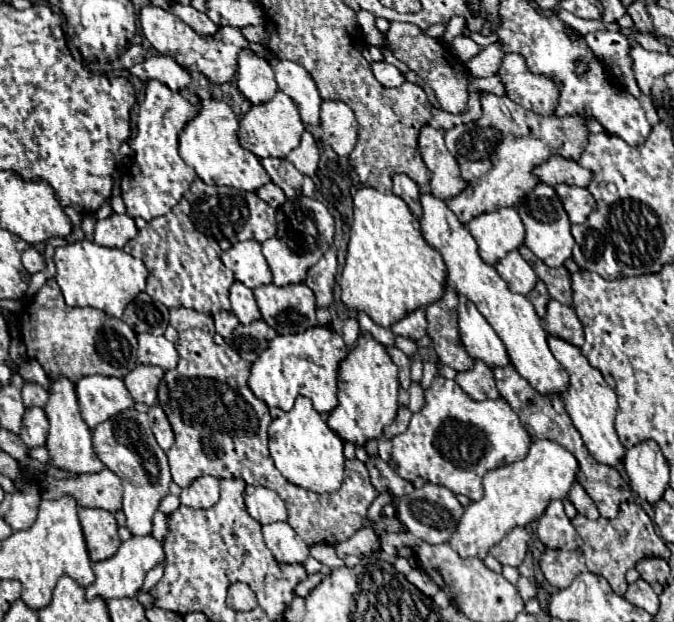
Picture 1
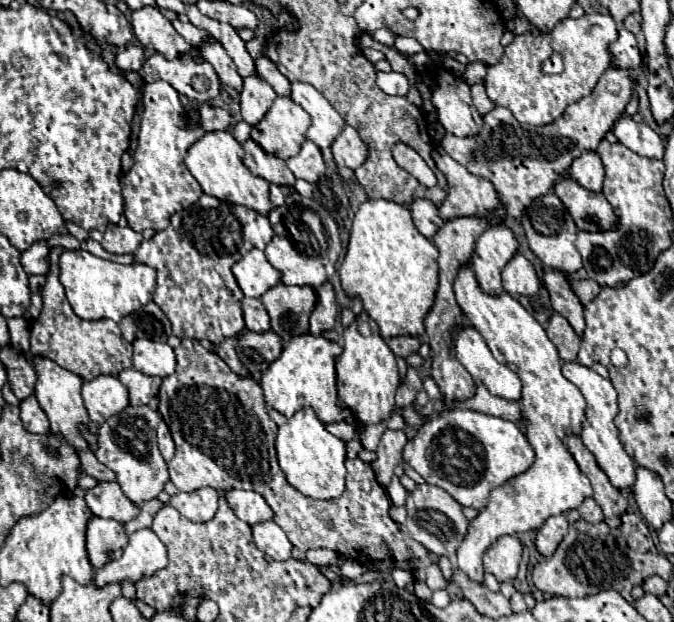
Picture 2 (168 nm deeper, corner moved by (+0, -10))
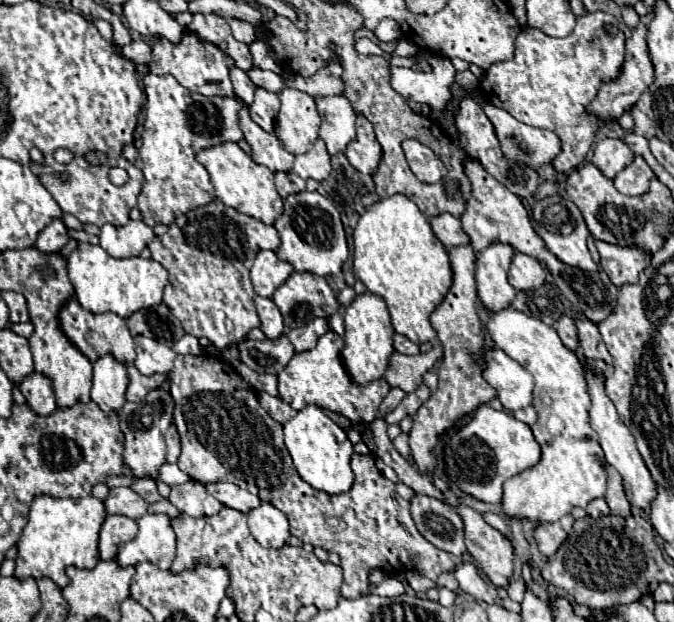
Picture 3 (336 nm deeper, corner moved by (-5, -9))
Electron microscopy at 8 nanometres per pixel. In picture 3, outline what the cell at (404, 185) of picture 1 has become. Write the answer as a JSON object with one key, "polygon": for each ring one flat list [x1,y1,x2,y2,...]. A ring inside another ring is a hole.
{"polygon":[[442,213,442,215,438,215,438,217,432,217,432,219,430,219,430,225,432,225,434,235,442,241,442,245,444,245,446,249,470,243,470,237,468,237,468,235,462,231,462,227,460,227,460,219,452,217,450,213]]}

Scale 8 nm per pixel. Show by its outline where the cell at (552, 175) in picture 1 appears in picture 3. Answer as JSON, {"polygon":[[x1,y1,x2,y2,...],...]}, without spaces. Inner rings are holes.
{"polygon":[[602,139,594,149,594,165,610,179,626,169,634,157,634,151,624,139]]}

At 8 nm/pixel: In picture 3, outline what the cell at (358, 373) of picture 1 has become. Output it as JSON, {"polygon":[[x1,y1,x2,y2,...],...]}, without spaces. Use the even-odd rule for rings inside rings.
{"polygon":[[374,293,356,295,354,301,344,311,344,327,346,327,346,333,344,333,346,347,342,355,344,355,344,363,352,379,356,383,370,383,374,379,384,377,388,359,394,351,392,347,394,329,390,325,390,315,388,315,388,307,384,299]]}

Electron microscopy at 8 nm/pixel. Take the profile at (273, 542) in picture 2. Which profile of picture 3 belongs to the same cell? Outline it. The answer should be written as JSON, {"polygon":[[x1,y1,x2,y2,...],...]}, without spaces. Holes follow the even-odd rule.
{"polygon":[[262,501,258,507,250,509,246,513,250,533,254,539,264,547,282,547,286,545,290,531,288,531,288,519,286,515,276,509,272,503]]}

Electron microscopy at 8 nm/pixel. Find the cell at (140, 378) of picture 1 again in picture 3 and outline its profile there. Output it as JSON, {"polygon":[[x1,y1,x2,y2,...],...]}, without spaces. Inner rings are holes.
{"polygon":[[128,365,128,377,130,377,130,385,128,385,128,391,126,391,126,401,138,401,142,399,148,391,152,389,158,389,166,375,142,375,134,365]]}

